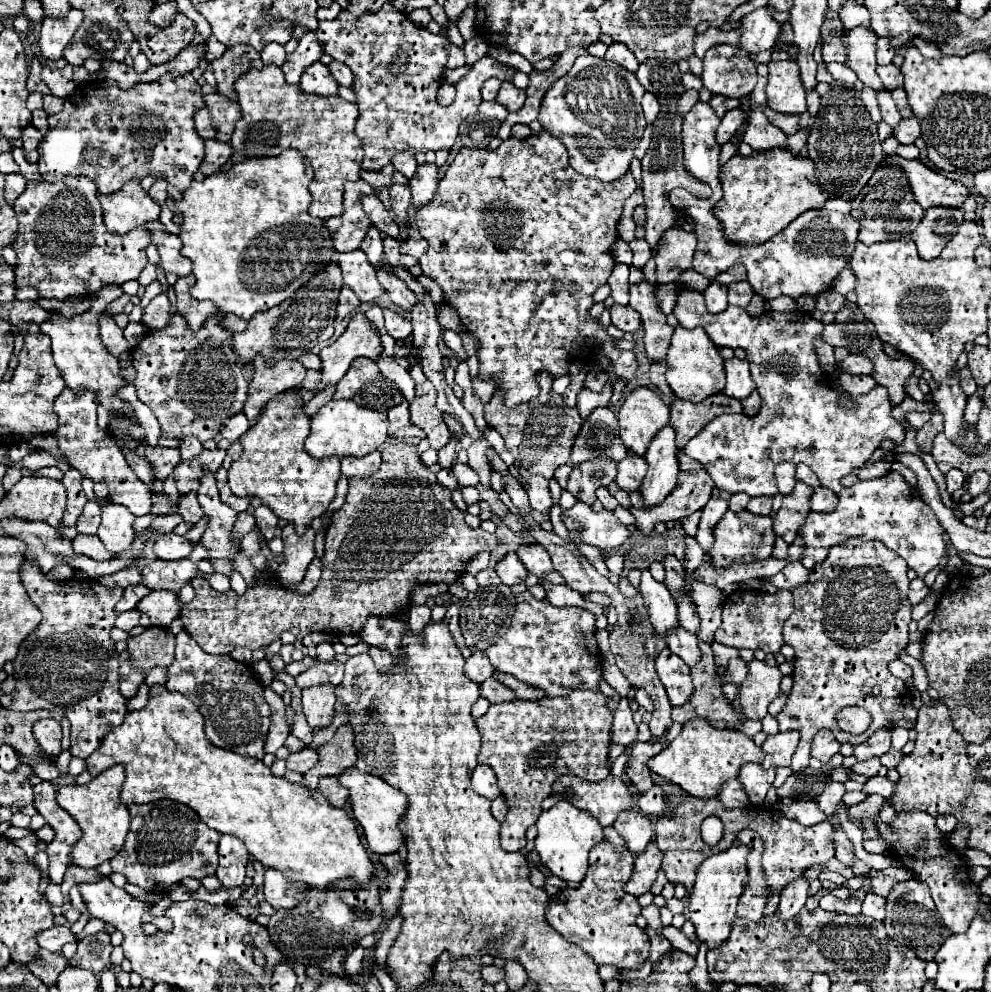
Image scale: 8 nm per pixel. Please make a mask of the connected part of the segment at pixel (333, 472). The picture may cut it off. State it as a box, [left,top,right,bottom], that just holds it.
[229,390,341,534]

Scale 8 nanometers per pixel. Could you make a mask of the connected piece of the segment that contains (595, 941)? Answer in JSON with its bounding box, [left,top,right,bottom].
[547,840,649,970]

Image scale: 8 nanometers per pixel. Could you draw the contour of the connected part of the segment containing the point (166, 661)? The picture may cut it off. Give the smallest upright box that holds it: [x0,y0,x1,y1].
[119,626,175,700]

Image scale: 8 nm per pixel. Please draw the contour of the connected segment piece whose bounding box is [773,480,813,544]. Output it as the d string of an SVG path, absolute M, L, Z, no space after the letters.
M797 480L793 492L783 498L783 506L773 516L775 534L781 536L789 544L795 540L801 524L807 520L807 516L811 512L811 508L809 508L811 494L813 494L813 488Z

